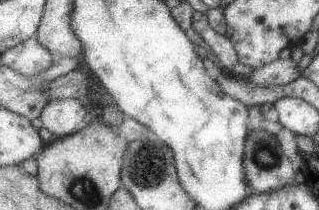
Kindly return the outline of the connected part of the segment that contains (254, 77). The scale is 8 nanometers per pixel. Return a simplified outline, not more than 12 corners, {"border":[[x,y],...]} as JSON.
{"border":[[290,57],[255,67],[246,82],[284,86],[298,80],[300,63]]}

